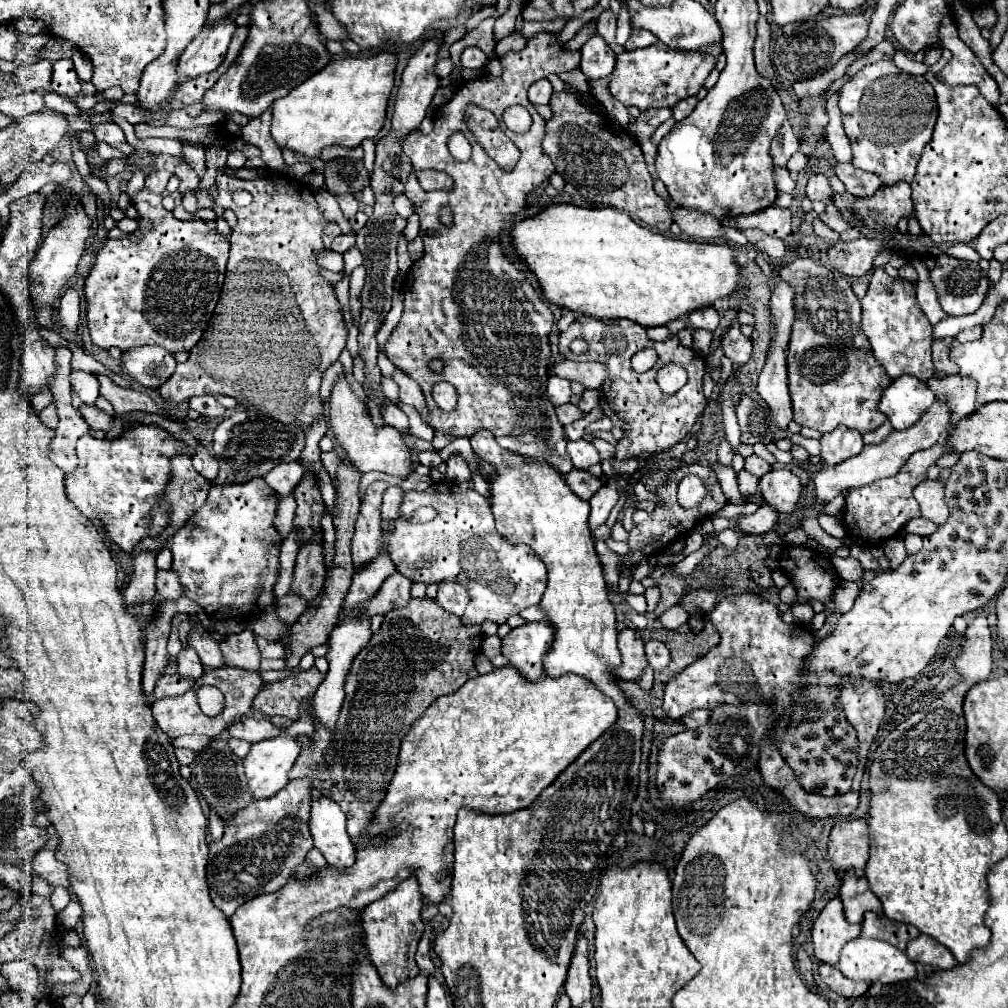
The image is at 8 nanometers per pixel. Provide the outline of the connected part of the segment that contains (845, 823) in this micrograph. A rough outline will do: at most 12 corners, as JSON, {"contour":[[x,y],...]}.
{"contour":[[840,819],[830,833],[834,869],[858,877],[870,857],[866,819]]}

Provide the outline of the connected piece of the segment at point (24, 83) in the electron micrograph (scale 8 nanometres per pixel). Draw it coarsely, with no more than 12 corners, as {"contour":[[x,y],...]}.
{"contour":[[38,61],[16,69],[22,91],[48,89],[52,61]]}

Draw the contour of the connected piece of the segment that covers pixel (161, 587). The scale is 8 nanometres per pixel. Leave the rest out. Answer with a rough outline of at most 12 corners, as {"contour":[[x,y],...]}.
{"contour":[[158,571],[156,589],[164,599],[184,595],[180,577],[170,571]]}

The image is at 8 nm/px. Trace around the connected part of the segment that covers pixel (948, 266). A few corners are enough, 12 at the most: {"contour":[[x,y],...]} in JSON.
{"contour":[[938,255],[930,281],[950,315],[978,311],[988,291],[982,271]]}

